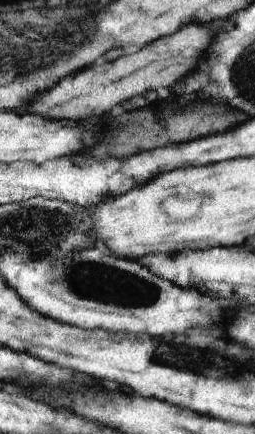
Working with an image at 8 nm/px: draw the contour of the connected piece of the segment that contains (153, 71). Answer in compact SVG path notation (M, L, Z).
M211 24L184 25L176 33L167 38L161 38L161 42L153 42L153 46L145 46L145 50L139 50L131 56L121 56L115 62L105 62L97 66L97 72L95 72L95 66L91 66L89 70L83 69L79 73L65 77L49 91L36 95L36 98L23 111L48 119L83 123L87 122L85 118L93 116L95 100L97 100L97 116L103 116L119 102L144 94L143 92L147 90L169 93L204 59L207 50L211 48L212 36L216 28L217 26Z

